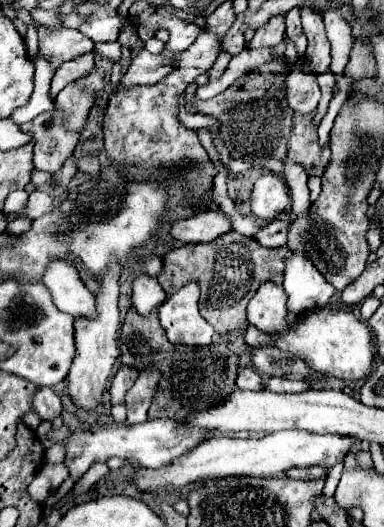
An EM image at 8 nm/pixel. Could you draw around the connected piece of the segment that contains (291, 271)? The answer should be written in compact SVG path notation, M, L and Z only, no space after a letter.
M292 250L286 258L284 290L288 294L288 310L294 316L326 306L334 294L334 286L320 276L302 250Z

